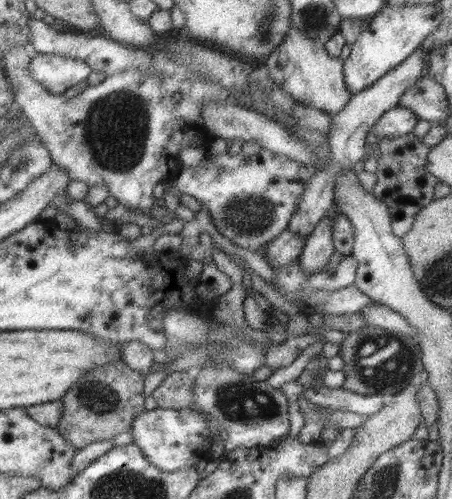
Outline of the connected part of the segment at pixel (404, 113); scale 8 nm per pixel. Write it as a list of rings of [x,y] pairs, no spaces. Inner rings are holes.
[[[398,105],[387,112],[384,112],[375,124],[371,126],[370,132],[375,137],[398,137],[402,134],[411,132],[417,118],[407,108],[399,107]]]

